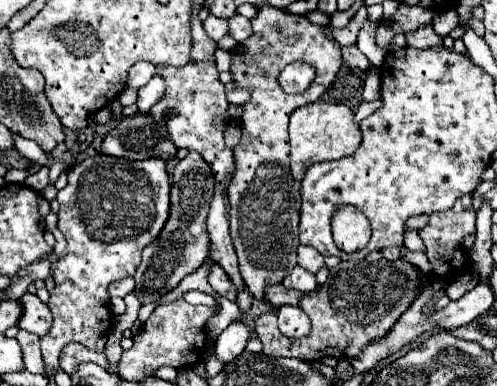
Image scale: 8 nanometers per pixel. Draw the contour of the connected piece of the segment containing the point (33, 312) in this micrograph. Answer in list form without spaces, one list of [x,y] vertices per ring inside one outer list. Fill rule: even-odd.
[[[25,292],[19,302],[23,302],[23,318],[19,318],[19,328],[33,332],[37,336],[47,334],[53,322],[47,304],[43,304],[37,298],[37,294],[29,294],[29,292]]]

